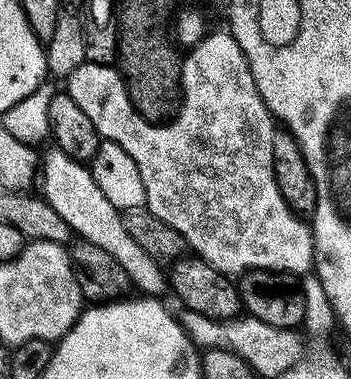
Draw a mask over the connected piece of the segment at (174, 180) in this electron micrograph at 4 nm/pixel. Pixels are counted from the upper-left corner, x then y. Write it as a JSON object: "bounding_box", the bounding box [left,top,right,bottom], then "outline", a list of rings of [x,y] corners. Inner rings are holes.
{"bounding_box":[67,29,315,277],"outline":[[[221,29],[214,33],[213,43],[209,42],[202,42],[199,47],[197,99],[184,100],[176,120],[177,127],[148,123],[138,115],[116,66],[86,62],[79,65],[75,73],[67,76],[68,93],[75,97],[83,113],[91,117],[102,140],[117,143],[131,153],[131,161],[139,165],[139,177],[143,177],[145,202],[150,213],[177,230],[185,239],[188,250],[196,253],[207,266],[226,277],[240,277],[246,271],[275,271],[290,277],[304,277],[315,267],[313,228],[290,209],[277,184],[271,153],[275,130],[273,115],[263,97],[259,97],[255,77],[251,77],[239,41],[235,41],[228,30]]]}

